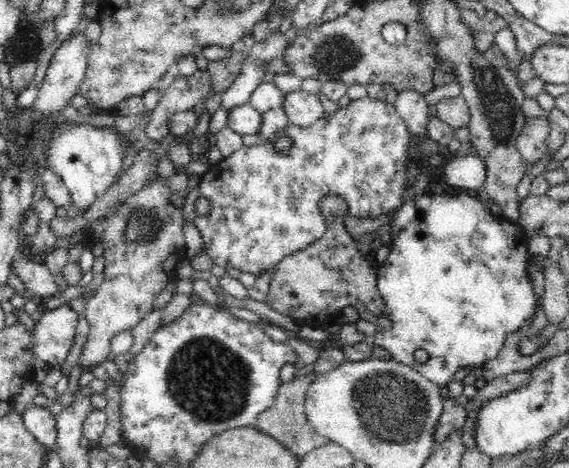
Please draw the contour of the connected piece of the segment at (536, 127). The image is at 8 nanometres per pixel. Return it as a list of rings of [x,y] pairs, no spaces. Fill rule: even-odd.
[[[546,118],[527,119],[518,137],[517,151],[524,162],[536,164],[547,153],[546,139],[551,132]]]

